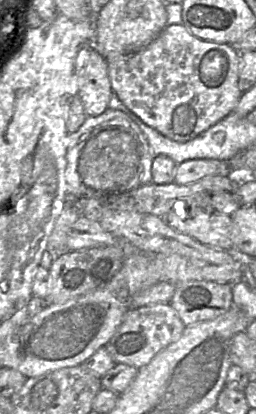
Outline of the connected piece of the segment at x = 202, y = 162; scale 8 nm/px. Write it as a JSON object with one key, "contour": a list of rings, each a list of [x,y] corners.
{"contour":[[[190,159],[177,164],[174,183],[188,185],[208,176],[229,176],[228,161],[215,159]]]}

